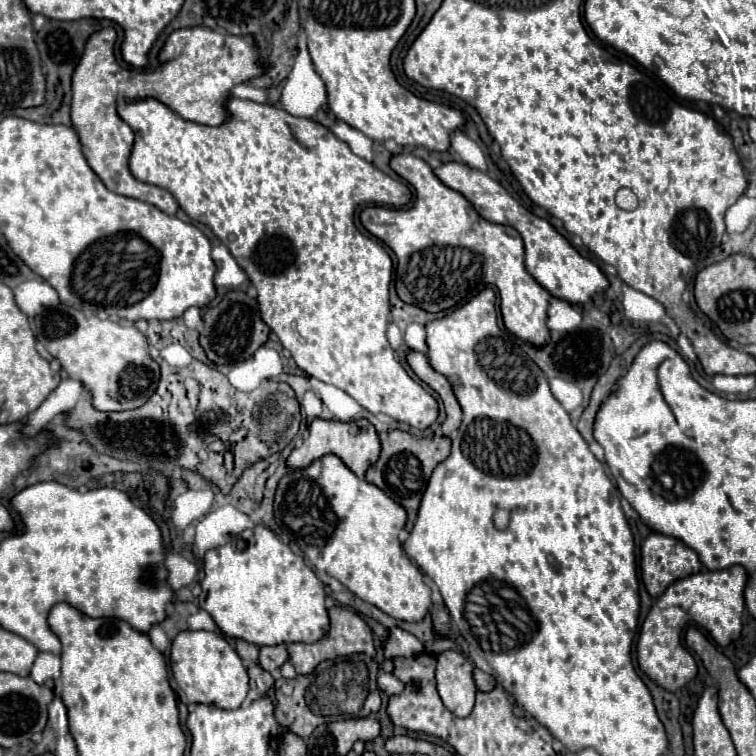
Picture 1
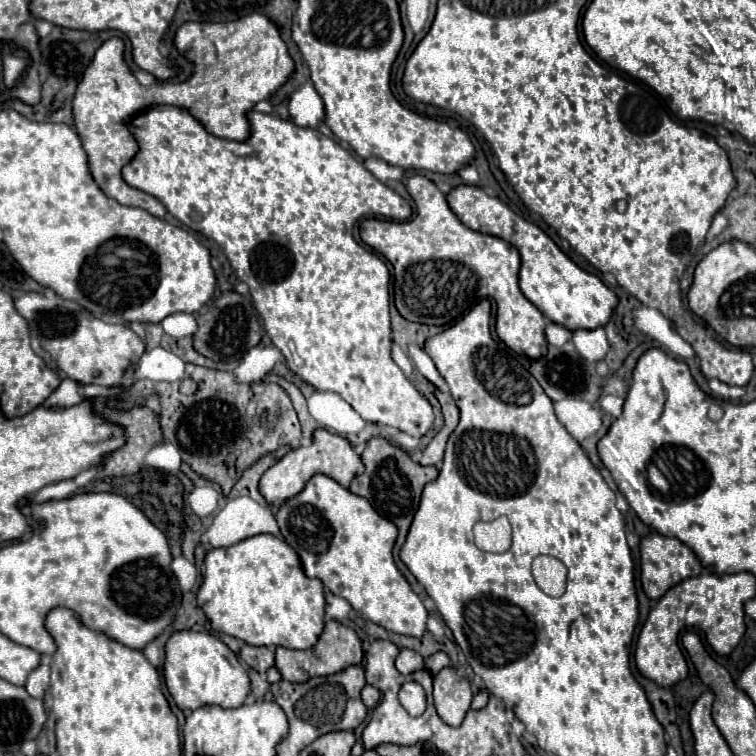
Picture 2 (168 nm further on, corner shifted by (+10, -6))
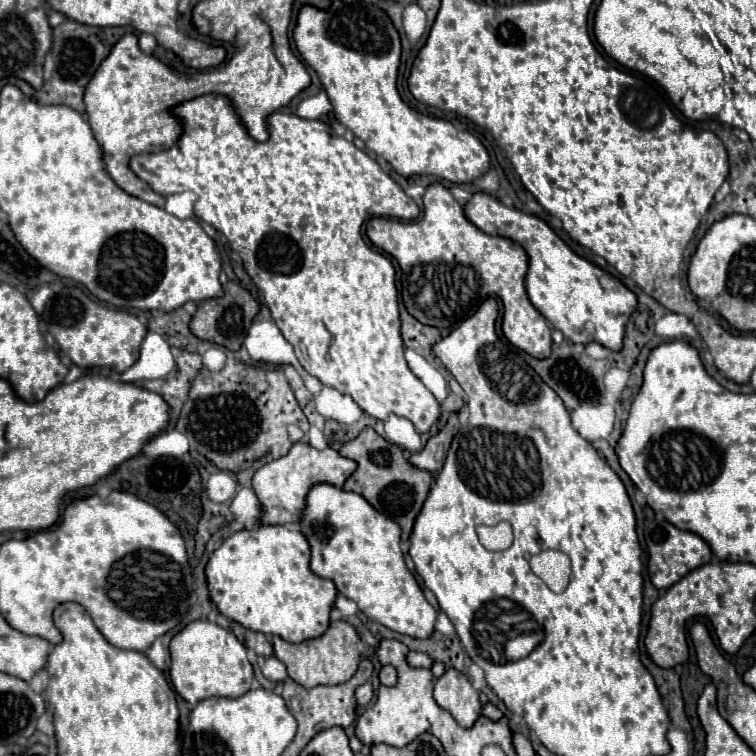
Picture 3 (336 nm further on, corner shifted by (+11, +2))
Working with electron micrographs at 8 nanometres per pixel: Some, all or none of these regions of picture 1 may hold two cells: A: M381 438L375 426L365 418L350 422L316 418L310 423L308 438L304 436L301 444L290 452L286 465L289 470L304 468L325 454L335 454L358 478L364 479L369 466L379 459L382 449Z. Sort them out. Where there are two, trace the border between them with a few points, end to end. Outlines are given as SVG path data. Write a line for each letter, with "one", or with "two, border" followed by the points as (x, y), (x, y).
A: one

